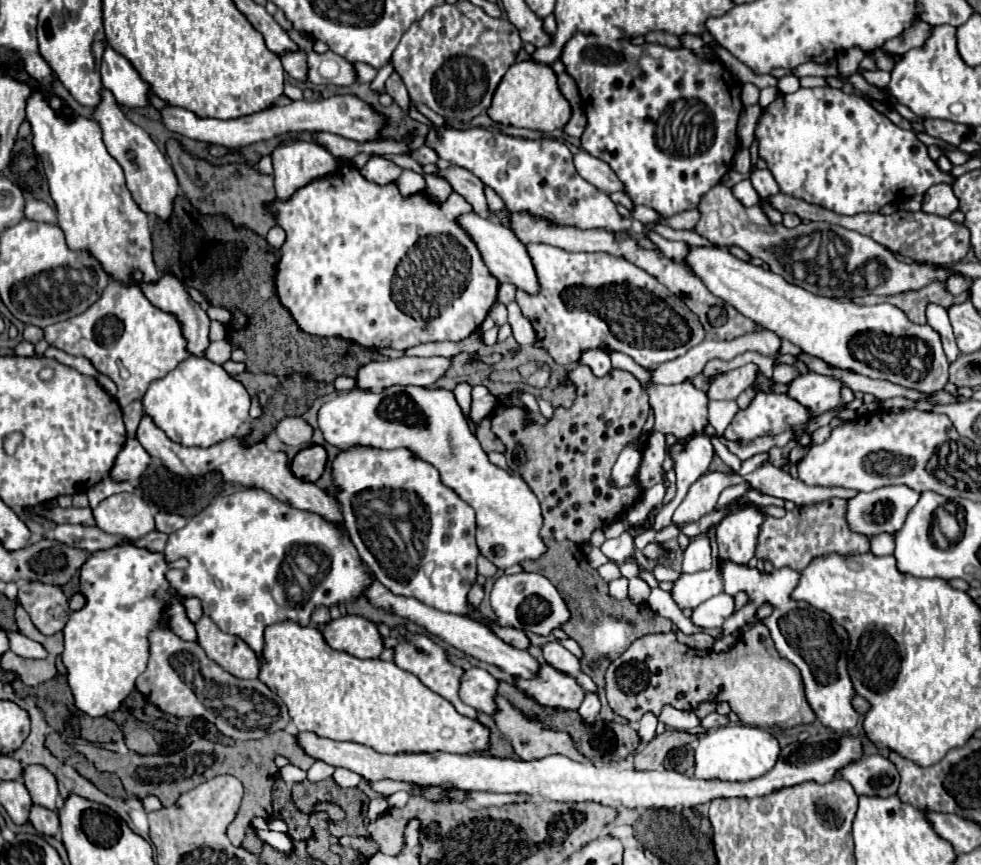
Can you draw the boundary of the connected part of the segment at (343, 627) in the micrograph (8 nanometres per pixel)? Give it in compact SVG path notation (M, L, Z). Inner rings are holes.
M342 616L332 620L324 626L322 634L334 650L348 652L356 658L378 658L384 650L378 626L362 616Z

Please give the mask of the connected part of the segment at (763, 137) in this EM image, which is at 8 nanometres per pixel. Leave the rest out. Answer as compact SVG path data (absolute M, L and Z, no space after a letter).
M800 88L794 94L780 94L764 110L756 136L758 156L766 160L782 194L820 204L838 214L878 212L884 204L902 204L914 194L924 194L934 184L954 184L954 176L936 166L914 130L898 128L862 96L844 94L838 88Z

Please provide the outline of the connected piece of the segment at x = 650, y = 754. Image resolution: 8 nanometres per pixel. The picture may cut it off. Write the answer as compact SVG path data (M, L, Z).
M666 730L666 732L662 732L662 734L658 734L654 740L650 740L636 756L634 756L634 768L636 770L656 770L660 764L662 764L662 760L664 760L664 756L674 748L674 746L684 746L684 744L690 744L690 742L694 742L694 740L698 740L702 734L706 734L706 732L700 732L700 734L690 734L690 732L684 732L684 730Z

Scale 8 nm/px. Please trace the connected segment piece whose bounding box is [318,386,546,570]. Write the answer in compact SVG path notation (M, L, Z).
M390 386L380 394L372 390L354 388L352 392L340 392L330 402L326 402L318 412L318 426L324 434L324 440L340 450L346 446L362 444L362 446L378 446L384 450L402 448L414 450L418 458L430 462L442 474L442 482L450 486L466 504L470 504L476 512L476 544L480 552L494 562L498 568L508 568L522 560L536 560L546 552L546 546L540 538L542 528L542 512L536 494L528 488L528 484L516 474L508 474L506 470L492 464L482 450L476 434L470 430L468 420L462 408L456 402L452 390L446 388L424 388L424 386Z

